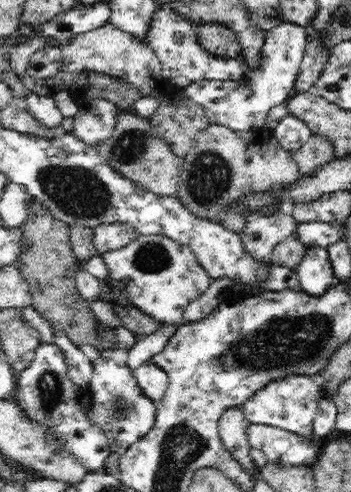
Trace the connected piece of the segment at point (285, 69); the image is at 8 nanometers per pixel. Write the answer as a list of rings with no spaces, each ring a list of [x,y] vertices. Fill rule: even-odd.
[[[283,22],[265,31],[265,44],[261,50],[259,68],[249,71],[235,81],[203,80],[191,84],[183,88],[184,95],[192,103],[200,105],[209,125],[225,126],[235,131],[265,128],[268,112],[275,106],[287,102],[293,95],[309,37],[305,30],[291,22]]]

